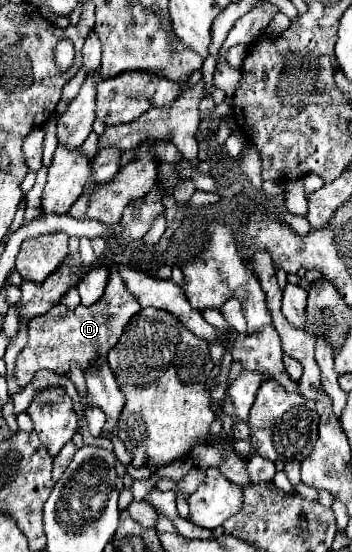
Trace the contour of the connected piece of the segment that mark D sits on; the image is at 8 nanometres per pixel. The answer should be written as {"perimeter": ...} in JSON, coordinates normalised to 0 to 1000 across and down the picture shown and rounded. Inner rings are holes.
{"perimeter":[[[313,491],[313,505],[301,516],[301,531],[290,542],[256,556],[222,553],[210,563],[193,563],[182,553],[153,553],[108,578],[80,585],[80,621],[45,647],[45,690],[74,701],[91,690],[97,676],[114,668],[142,668],[165,679],[193,676],[193,658],[222,658],[233,672],[273,665],[284,647],[301,647],[307,636],[335,621],[358,585],[398,563],[386,542],[358,527],[335,491]]]}

